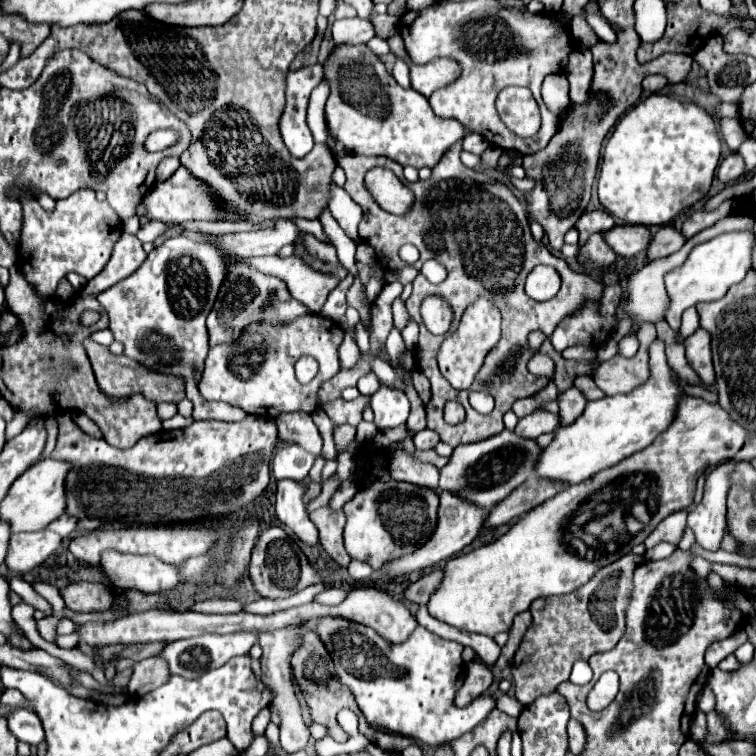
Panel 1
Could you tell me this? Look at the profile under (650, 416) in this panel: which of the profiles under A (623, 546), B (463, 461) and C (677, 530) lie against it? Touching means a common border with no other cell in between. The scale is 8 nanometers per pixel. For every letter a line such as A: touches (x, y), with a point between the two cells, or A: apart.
A: touches (632, 453)
B: touches (536, 461)
C: apart

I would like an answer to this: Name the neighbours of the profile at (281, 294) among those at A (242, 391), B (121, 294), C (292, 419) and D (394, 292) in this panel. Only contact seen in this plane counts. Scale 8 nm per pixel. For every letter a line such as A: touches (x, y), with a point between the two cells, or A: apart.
A: touches (260, 322)
B: touches (213, 306)
C: apart
D: apart

